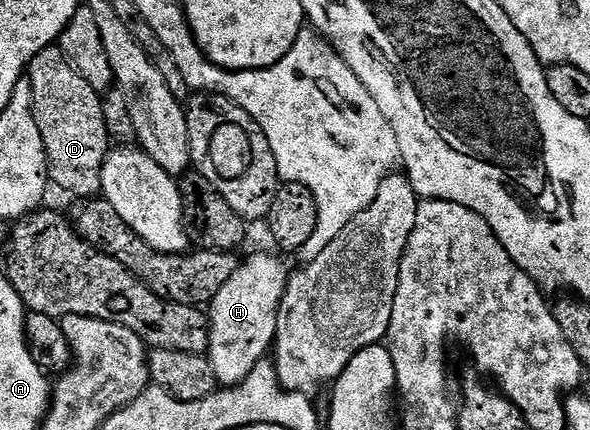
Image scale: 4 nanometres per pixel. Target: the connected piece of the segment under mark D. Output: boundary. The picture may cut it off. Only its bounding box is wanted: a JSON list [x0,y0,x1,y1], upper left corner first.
[25,47,109,199]

